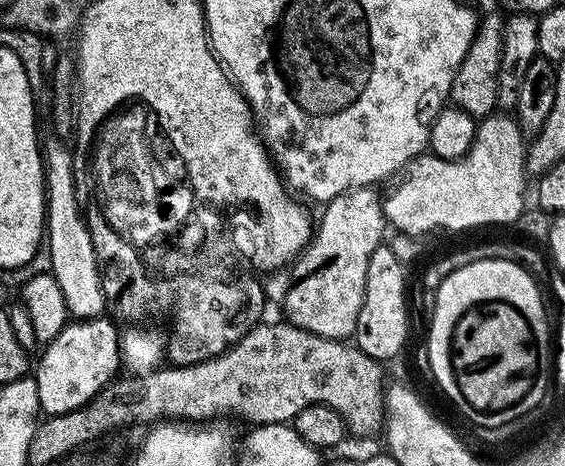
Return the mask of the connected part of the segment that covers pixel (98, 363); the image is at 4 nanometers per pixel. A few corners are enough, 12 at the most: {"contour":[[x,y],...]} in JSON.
{"contour":[[107,316],[73,320],[39,354],[39,410],[90,403],[121,370]]}

